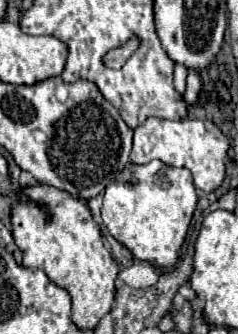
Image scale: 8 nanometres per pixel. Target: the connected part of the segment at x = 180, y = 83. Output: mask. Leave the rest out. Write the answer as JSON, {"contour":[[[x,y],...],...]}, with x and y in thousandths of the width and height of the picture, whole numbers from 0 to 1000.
{"contour":[[[739,195],[731,201],[731,260],[739,260],[739,272],[765,284],[773,278],[773,266],[782,266],[782,207],[765,201],[765,195]]]}

